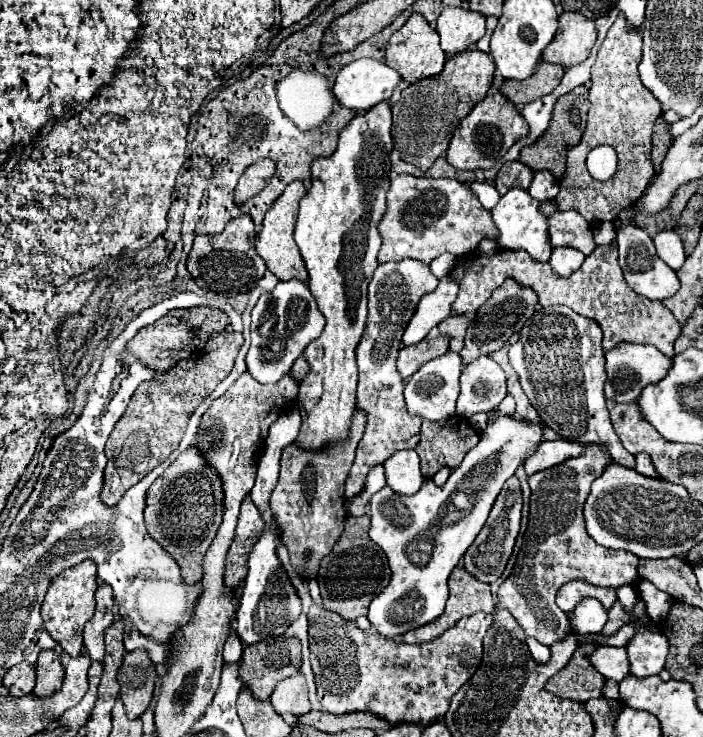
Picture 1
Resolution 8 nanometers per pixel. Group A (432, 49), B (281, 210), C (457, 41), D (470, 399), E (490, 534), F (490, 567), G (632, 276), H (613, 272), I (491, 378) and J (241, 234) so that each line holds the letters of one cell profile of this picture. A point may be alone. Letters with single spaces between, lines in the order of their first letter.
A
B
C
D I
E F
G
H
J

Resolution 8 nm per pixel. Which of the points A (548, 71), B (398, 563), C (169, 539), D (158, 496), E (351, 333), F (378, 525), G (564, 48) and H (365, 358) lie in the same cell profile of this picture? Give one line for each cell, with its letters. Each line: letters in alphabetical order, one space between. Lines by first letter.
A
B F
C D
E
G
H

